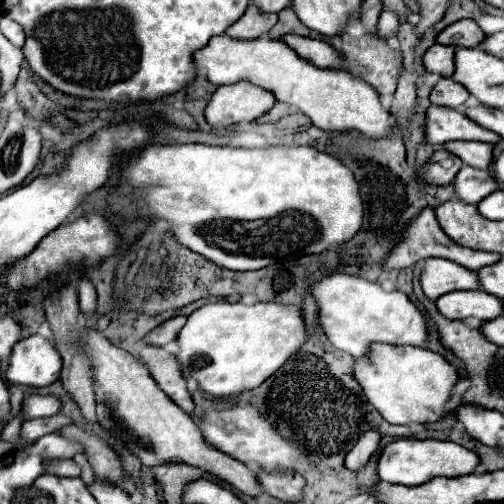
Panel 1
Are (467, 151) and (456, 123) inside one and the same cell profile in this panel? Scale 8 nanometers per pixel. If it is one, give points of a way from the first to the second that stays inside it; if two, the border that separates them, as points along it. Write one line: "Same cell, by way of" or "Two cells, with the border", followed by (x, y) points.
Two cells, with the border (439, 148), (439, 146), (445, 144), (445, 142), (452, 142), (455, 140), (483, 141), (494, 145)

